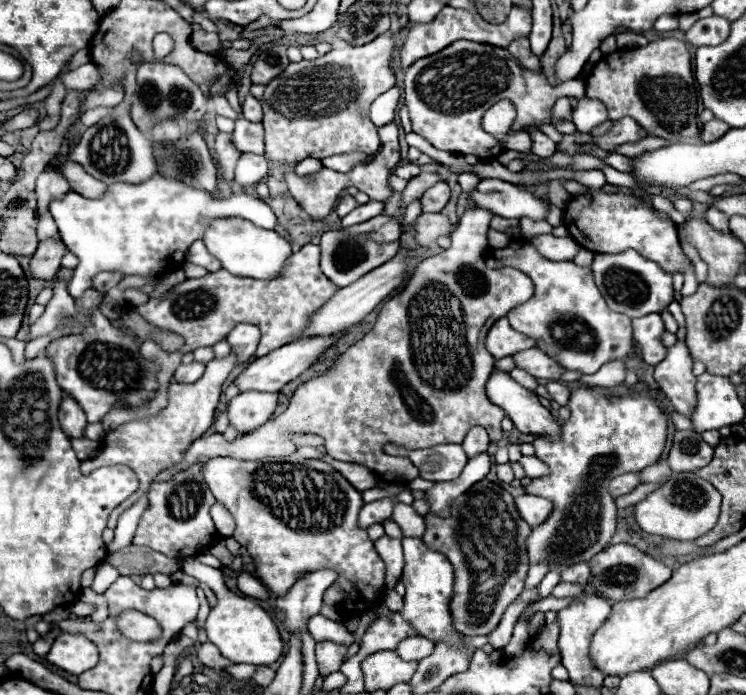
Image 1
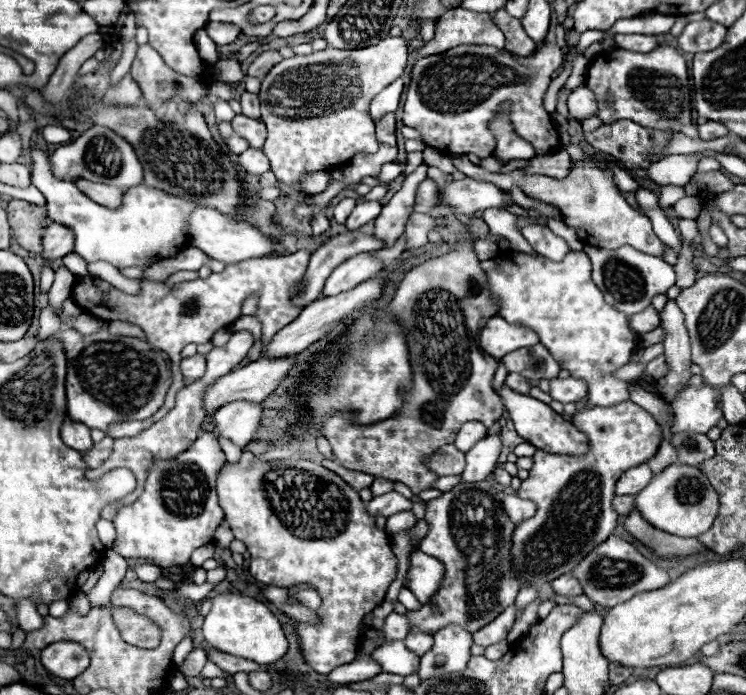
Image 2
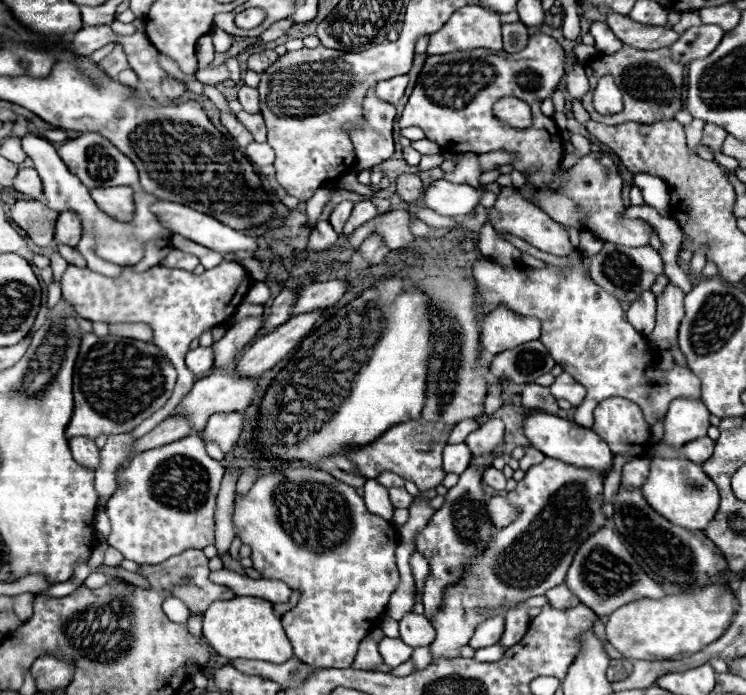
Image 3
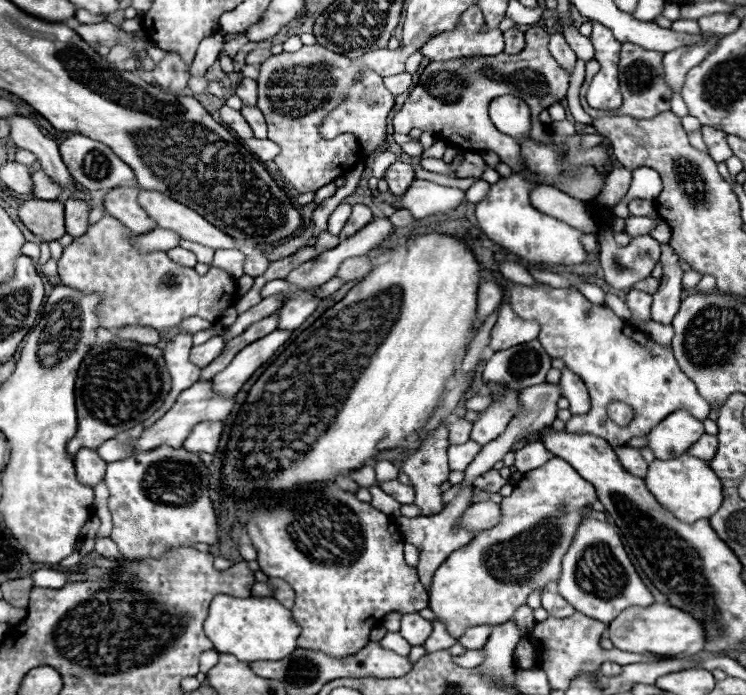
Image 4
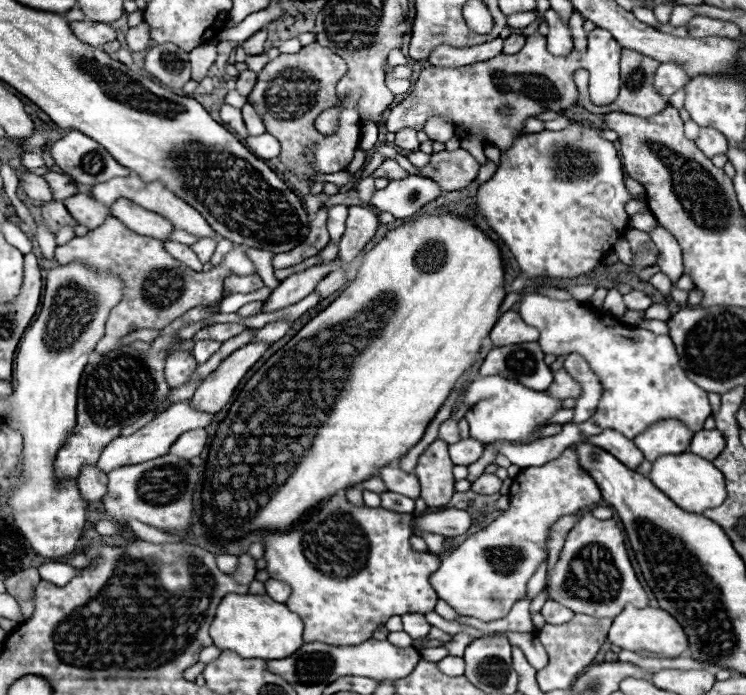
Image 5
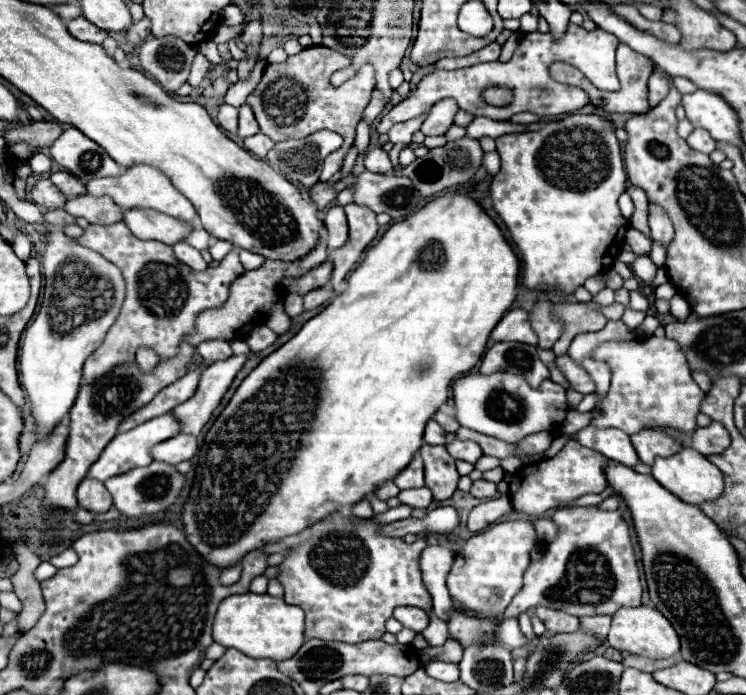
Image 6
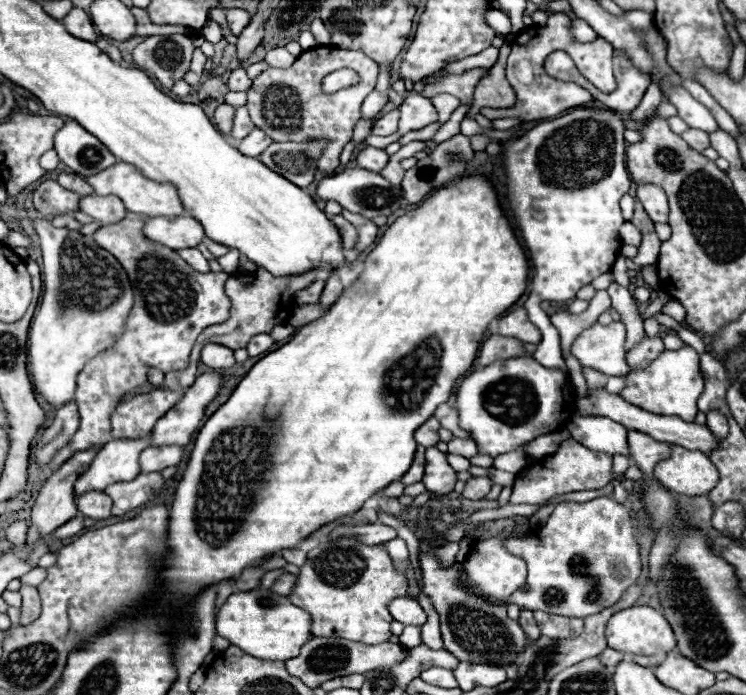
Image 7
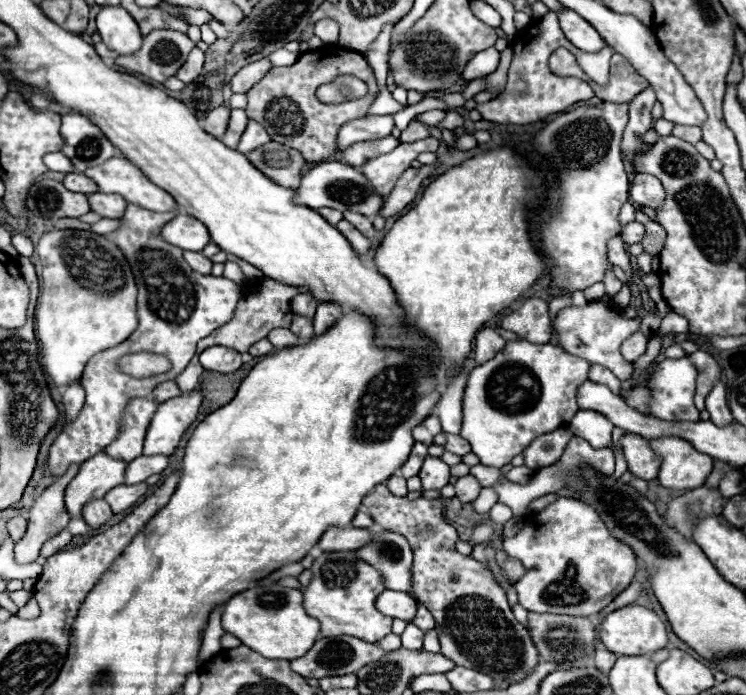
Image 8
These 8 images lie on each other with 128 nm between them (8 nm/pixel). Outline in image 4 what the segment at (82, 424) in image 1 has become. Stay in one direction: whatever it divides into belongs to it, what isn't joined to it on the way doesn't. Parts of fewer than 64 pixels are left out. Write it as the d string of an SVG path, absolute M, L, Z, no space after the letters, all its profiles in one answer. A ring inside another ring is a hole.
M82 448L76 454L76 476L80 480L80 484L88 484L88 486L96 486L100 480L104 480L106 474L106 462L92 450Z

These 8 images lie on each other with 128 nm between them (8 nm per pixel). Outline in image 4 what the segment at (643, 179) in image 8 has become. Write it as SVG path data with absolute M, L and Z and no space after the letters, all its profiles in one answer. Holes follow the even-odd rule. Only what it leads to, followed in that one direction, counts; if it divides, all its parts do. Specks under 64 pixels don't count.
M660 244L662 246L662 268L664 276L660 280L660 288L654 294L654 304L652 304L652 320L660 324L670 324L672 316L676 316L680 308L680 292L682 292L682 268L680 268L680 258L674 254L670 244Z

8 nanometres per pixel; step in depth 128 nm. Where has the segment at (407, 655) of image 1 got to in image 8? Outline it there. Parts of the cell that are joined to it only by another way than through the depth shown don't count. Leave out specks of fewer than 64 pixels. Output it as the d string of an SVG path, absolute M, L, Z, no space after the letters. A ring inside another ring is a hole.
M384 590L378 598L376 598L376 608L392 618L400 618L410 622L416 616L416 608L418 602L406 594L406 592L396 592L396 590Z

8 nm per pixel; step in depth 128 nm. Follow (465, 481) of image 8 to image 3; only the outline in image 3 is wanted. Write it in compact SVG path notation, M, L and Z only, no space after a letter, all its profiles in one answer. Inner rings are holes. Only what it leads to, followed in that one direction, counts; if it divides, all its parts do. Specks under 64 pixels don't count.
M486 468L486 472L484 472L484 482L490 486L490 488L494 488L494 490L504 490L506 488L506 478L504 478L504 474L502 474L502 470L496 470L496 468Z

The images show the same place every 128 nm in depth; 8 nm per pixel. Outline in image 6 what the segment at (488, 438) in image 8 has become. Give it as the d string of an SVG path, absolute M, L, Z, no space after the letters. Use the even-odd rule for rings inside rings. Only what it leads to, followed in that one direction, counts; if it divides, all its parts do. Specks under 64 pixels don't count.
M494 372L494 374L472 374L460 378L452 386L454 400L456 400L456 418L460 426L476 430L480 434L516 444L518 440L550 430L564 422L568 414L566 404L566 390L552 382L544 380L538 388L532 388L524 376L512 376L510 372Z

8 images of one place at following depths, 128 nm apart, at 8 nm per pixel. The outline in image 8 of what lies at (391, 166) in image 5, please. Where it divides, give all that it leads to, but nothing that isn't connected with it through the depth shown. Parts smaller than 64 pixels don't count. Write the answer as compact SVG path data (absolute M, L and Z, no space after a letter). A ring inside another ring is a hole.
M390 134L378 140L366 140L366 142L356 142L344 150L340 150L340 158L342 162L346 162L348 166L362 166L368 158L392 152L392 148L396 148L400 142Z

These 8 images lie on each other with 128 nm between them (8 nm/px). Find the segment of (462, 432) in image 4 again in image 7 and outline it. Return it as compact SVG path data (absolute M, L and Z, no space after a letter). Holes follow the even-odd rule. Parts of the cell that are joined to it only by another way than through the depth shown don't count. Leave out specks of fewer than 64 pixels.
M432 416L430 420L426 420L416 432L414 432L414 438L416 438L416 442L418 444L422 444L422 446L436 446L438 442L440 442L440 438L438 438L438 428L440 428L440 422Z

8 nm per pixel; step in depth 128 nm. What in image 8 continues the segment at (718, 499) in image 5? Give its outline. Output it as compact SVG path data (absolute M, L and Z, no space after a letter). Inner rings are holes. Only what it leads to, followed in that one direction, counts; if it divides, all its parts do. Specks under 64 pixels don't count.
M660 436L648 440L652 450L662 458L658 480L666 488L692 490L704 486L714 468L714 460L700 454L684 438Z

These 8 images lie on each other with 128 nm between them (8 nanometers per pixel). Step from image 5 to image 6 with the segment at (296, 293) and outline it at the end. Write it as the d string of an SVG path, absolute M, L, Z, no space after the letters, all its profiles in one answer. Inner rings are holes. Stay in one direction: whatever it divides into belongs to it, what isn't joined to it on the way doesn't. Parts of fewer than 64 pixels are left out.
M288 294L286 296L286 314L288 316L298 316L302 312L302 296Z

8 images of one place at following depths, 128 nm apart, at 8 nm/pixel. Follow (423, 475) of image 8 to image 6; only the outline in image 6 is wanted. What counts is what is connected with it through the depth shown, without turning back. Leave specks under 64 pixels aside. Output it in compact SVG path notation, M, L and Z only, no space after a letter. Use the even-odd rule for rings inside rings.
M424 444L420 448L420 454L424 458L424 476L426 486L432 490L436 500L448 500L458 486L460 474L456 472L454 458L446 452L446 446L428 446Z

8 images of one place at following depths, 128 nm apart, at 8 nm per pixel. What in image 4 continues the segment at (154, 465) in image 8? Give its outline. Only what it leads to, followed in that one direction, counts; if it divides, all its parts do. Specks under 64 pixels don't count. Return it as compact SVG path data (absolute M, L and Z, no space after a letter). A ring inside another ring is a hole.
M202 422L198 426L194 426L194 430L188 434L188 438L184 440L184 450L188 452L216 452L218 448L218 440L222 434L224 424L222 422Z

